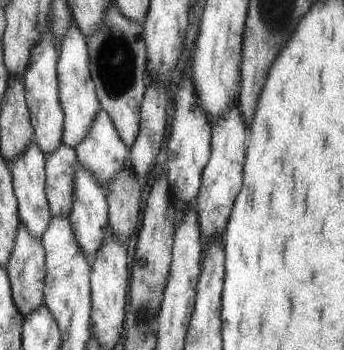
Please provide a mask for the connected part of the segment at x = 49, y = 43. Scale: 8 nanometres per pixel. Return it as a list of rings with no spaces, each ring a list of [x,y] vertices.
[[[50,25],[42,32],[40,42],[34,44],[30,50],[30,64],[24,70],[24,86],[26,102],[31,114],[31,123],[34,128],[34,139],[44,156],[50,156],[62,144],[64,113],[60,102],[60,86],[58,86],[57,60],[59,47]]]

